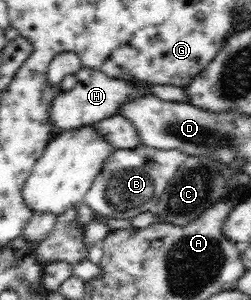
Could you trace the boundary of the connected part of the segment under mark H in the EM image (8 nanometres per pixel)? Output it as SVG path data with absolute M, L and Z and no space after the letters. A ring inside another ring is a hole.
M81 68L79 72L76 72L76 75L77 86L71 92L58 91L55 102L53 102L51 123L53 123L55 134L89 123L97 123L113 115L119 115L121 108L127 102L153 96L153 91L149 85L135 85L131 81L109 78L98 70Z

